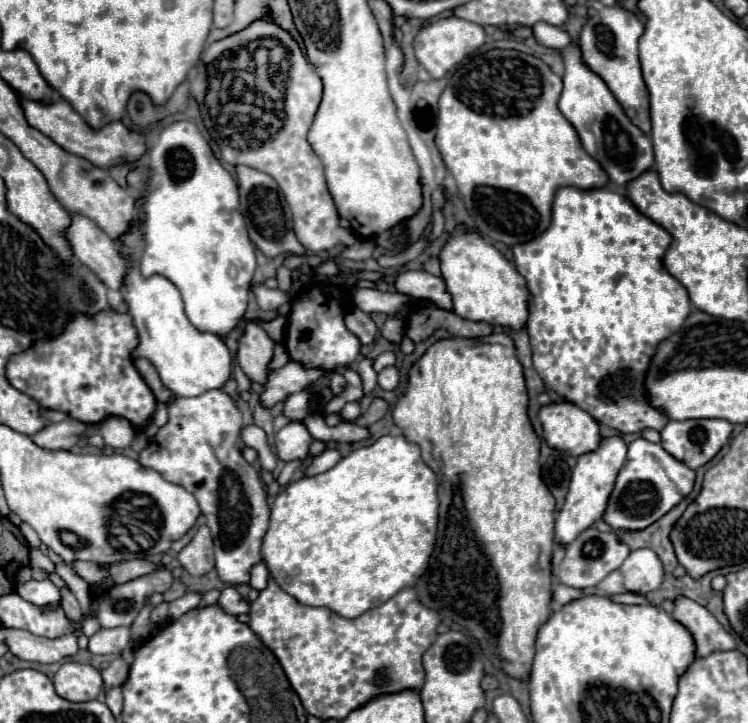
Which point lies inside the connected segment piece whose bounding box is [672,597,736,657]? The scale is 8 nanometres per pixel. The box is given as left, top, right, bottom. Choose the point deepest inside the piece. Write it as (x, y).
(709, 636)

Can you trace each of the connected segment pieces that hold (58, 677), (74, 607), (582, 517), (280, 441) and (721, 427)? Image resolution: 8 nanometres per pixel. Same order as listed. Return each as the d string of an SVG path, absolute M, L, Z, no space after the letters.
M68 661L62 663L58 673L54 675L54 687L60 697L80 703L100 697L100 693L104 691L104 681L96 667L88 663Z
M68 587L60 589L60 593L62 593L62 609L64 609L66 617L68 617L72 623L78 623L78 621L82 619L82 613L80 613L80 605L78 605L76 597L70 593Z
M622 437L602 439L596 451L578 457L576 467L572 469L572 481L566 495L566 503L556 519L556 539L560 545L572 543L584 529L602 519L604 509L608 507L608 497L614 489L616 475L622 469L624 461L626 461L626 443L622 441Z
M290 421L286 427L282 427L276 433L276 455L282 461L306 459L310 443L312 443L312 437L304 427L304 423Z
M724 419L670 421L660 435L662 447L672 457L690 469L698 469L728 443L732 435L732 423Z

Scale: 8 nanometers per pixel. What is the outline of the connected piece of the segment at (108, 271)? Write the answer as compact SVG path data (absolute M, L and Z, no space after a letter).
M70 213L70 227L64 237L80 263L90 267L108 289L120 289L128 263L120 257L116 243L90 217Z

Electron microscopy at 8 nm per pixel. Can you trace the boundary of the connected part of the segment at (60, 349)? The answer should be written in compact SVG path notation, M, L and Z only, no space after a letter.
M108 309L94 319L76 315L60 337L40 341L28 351L14 355L8 361L6 377L18 391L34 397L44 409L70 413L84 423L100 423L116 415L142 429L156 409L156 399L130 361L136 345L136 329L128 313L120 315Z

